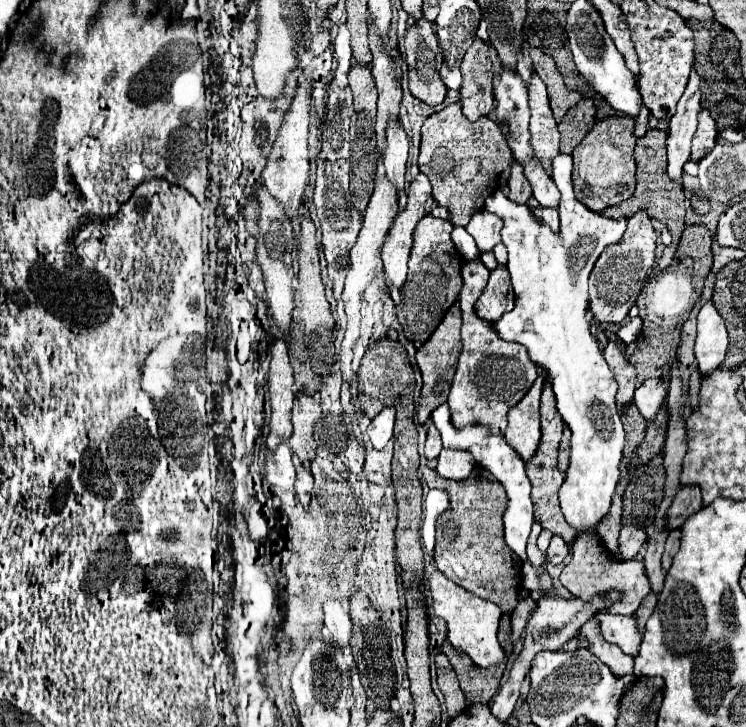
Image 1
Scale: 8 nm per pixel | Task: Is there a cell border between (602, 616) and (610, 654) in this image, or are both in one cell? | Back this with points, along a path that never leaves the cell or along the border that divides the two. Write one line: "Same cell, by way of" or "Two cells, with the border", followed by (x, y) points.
Two cells, with the border (595, 616), (600, 624), (604, 639), (621, 647), (624, 653), (634, 658)

